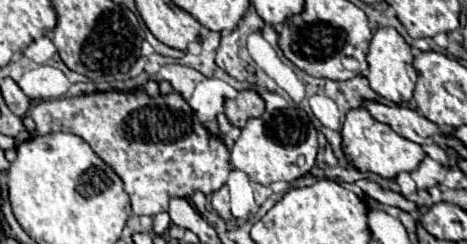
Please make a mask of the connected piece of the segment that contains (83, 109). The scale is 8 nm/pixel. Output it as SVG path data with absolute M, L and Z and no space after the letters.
M141 89L135 91L97 91L89 95L75 95L75 97L61 97L39 101L29 115L35 121L37 135L47 135L55 131L69 131L83 137L91 149L121 177L127 195L133 203L133 215L149 215L155 217L157 213L167 211L171 197L185 197L189 199L193 193L201 191L205 197L219 191L229 173L229 149L223 143L221 135L211 133L199 117L195 117L189 103L179 93L151 97Z

